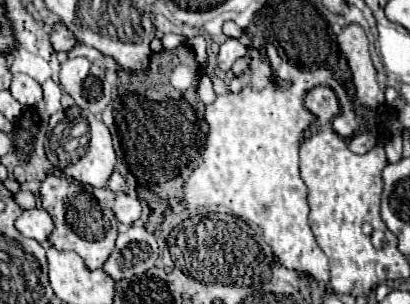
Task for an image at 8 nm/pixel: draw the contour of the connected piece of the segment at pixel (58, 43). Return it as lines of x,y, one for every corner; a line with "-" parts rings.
54,24
50,32
50,42
56,52
68,52
76,44
76,38
64,24

